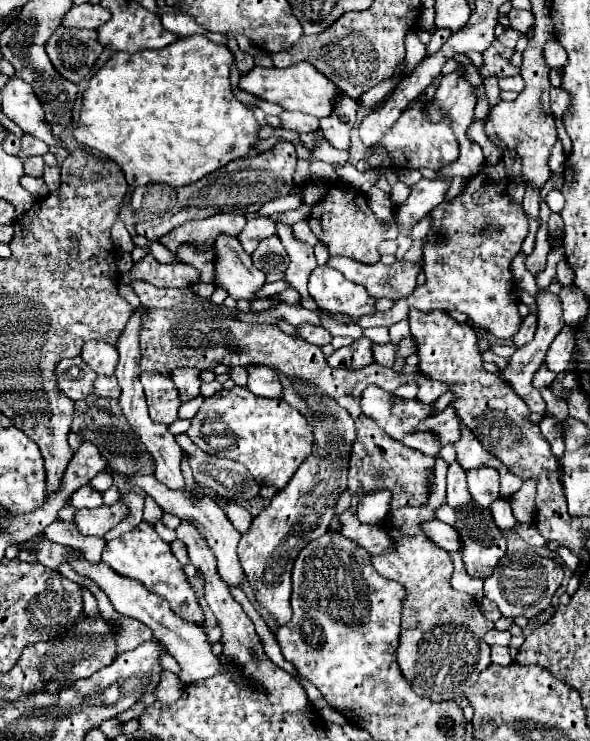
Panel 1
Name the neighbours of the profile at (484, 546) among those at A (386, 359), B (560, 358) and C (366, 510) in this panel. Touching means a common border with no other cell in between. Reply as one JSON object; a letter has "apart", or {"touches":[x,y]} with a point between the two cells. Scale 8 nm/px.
{"A":"apart","B":"apart","C":"apart"}

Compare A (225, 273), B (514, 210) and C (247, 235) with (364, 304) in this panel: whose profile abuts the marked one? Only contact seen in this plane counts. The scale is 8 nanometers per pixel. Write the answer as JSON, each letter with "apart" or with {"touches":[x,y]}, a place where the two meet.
{"A":"apart","B":{"touches":[348,315]},"C":"apart"}

